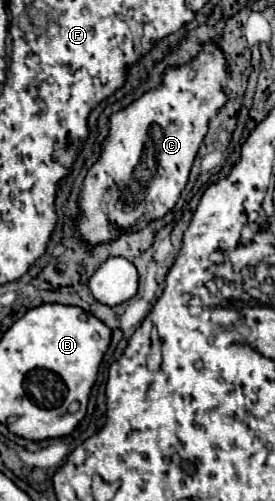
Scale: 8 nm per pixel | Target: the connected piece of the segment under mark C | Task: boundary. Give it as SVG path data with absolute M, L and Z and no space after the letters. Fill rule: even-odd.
M205 42L201 44L199 58L181 68L167 68L161 88L143 94L131 106L109 118L111 122L109 138L103 146L99 162L89 170L83 182L83 194L79 198L81 216L77 220L77 228L87 244L99 244L111 240L121 230L129 228L139 230L147 222L165 216L177 204L179 194L187 184L189 170L199 150L199 144L207 134L207 122L227 100L223 94L223 80L225 80L225 56L213 42ZM191 66L197 68L195 78L189 78Z

